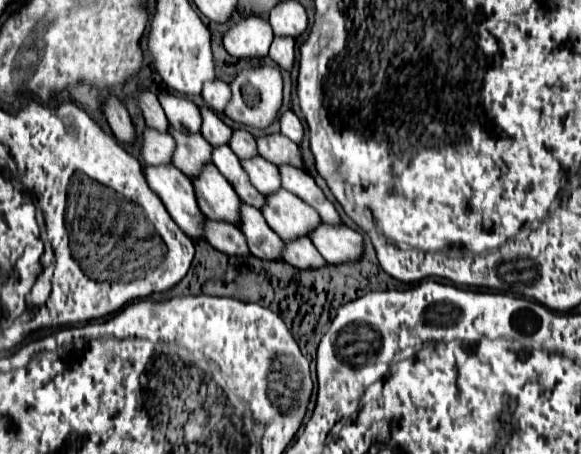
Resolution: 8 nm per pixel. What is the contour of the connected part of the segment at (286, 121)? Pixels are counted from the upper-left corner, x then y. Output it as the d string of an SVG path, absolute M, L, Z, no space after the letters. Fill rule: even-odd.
M287 109L287 111L281 113L279 125L281 125L281 133L283 135L287 135L295 143L301 143L301 139L303 139L303 125L301 125L299 117L291 109Z

